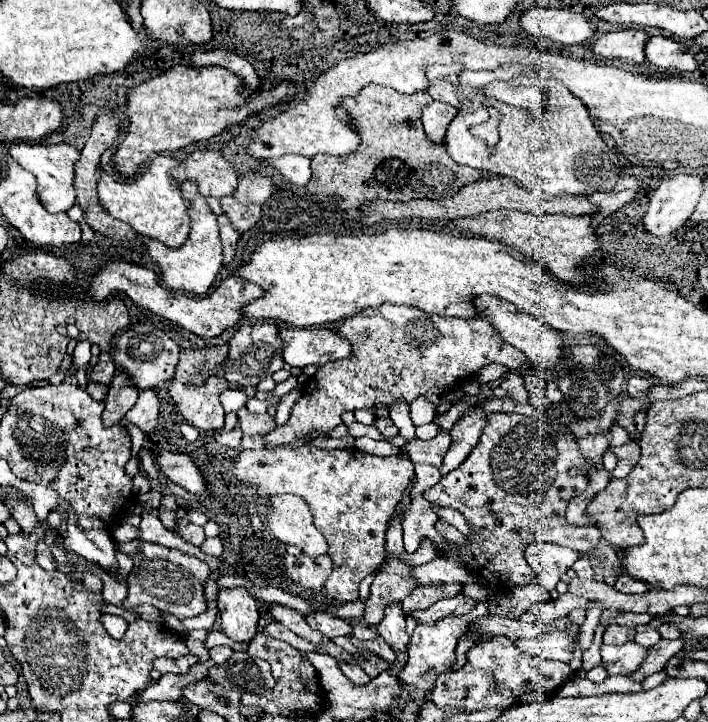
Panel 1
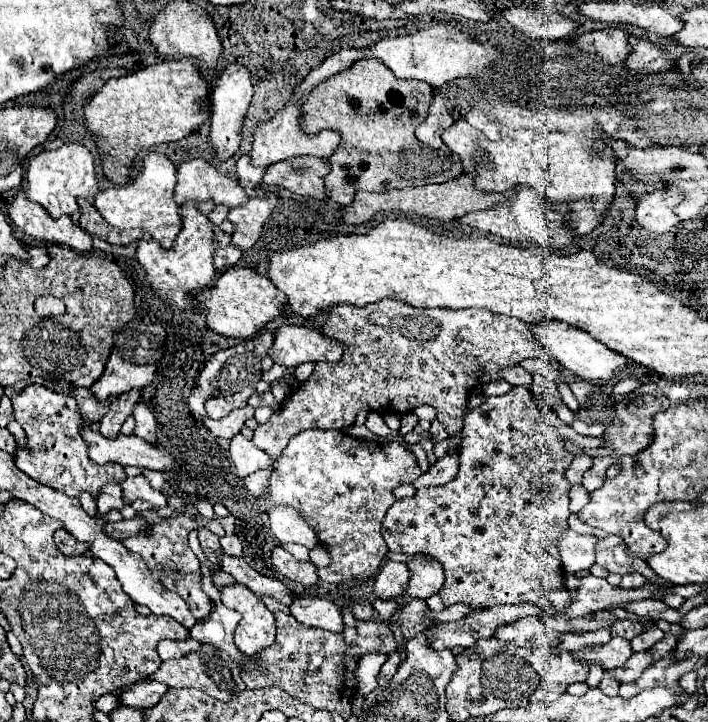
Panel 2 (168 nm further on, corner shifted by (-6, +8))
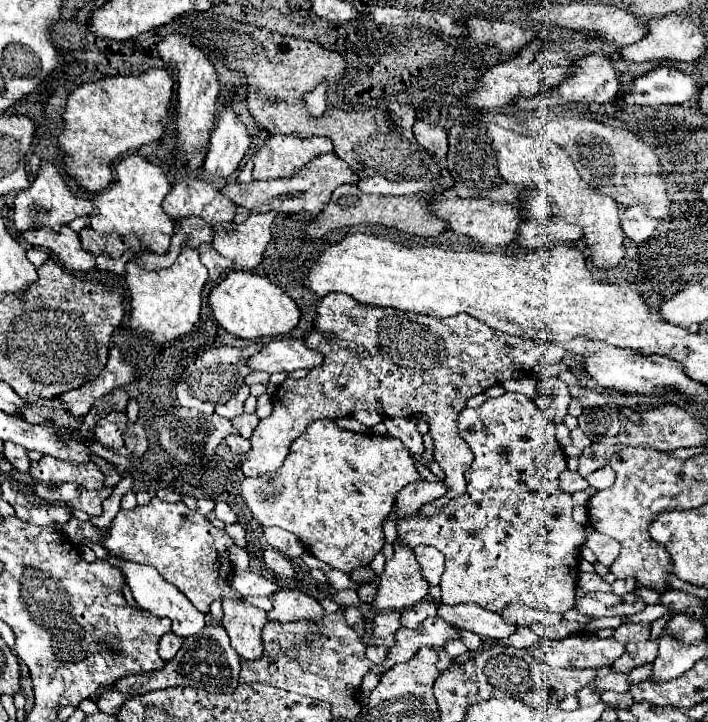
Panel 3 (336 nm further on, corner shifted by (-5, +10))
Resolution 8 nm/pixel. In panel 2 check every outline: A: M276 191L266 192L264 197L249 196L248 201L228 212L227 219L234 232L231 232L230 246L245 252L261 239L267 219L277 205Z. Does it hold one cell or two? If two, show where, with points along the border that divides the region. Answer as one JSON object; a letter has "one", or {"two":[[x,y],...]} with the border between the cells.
{"A":"one"}

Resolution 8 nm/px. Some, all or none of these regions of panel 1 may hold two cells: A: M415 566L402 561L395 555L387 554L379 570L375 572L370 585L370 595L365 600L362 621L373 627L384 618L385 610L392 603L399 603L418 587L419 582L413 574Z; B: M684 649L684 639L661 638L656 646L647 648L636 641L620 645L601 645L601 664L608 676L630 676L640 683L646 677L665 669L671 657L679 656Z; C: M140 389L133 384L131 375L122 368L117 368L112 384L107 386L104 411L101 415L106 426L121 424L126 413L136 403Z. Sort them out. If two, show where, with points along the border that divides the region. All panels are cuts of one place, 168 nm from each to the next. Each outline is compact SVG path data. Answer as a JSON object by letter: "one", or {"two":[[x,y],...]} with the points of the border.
{"A":"one","B":{"two":[[649,648],[643,663],[638,669],[628,675]]},"C":"one"}

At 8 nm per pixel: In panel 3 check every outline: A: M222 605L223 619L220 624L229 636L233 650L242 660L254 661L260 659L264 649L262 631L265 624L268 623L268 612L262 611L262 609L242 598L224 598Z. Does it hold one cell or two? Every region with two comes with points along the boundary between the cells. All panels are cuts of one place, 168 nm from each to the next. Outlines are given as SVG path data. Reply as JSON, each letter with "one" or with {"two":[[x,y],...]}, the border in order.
{"A":"one"}

